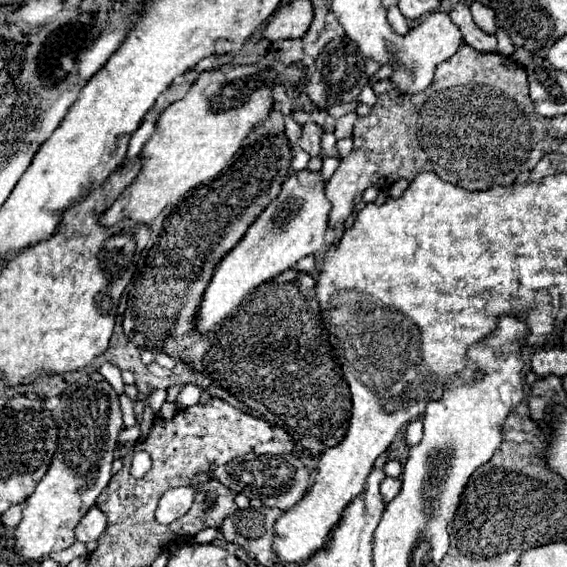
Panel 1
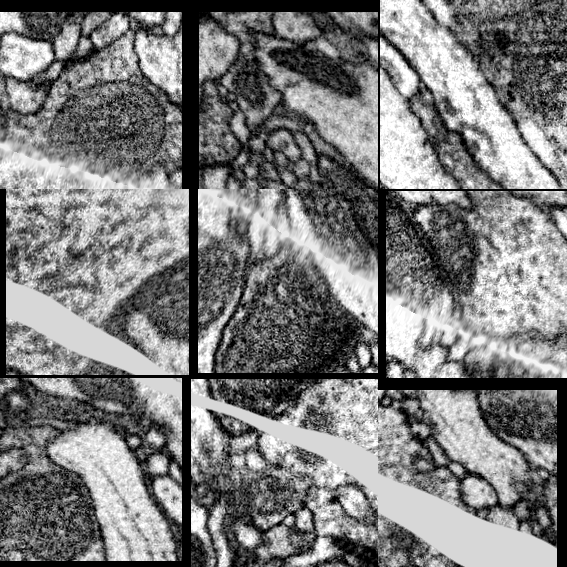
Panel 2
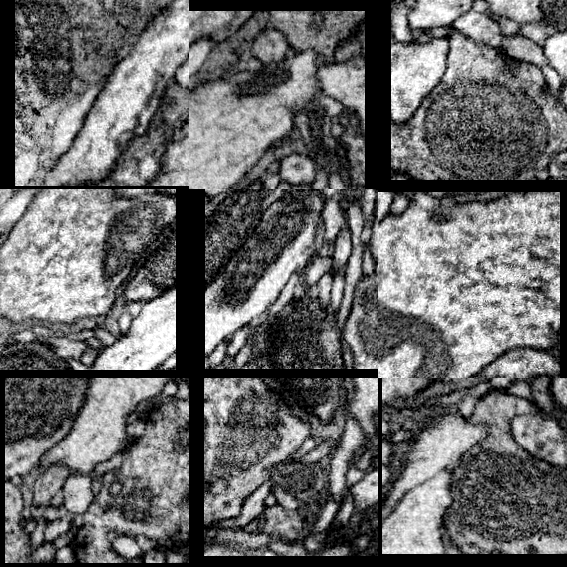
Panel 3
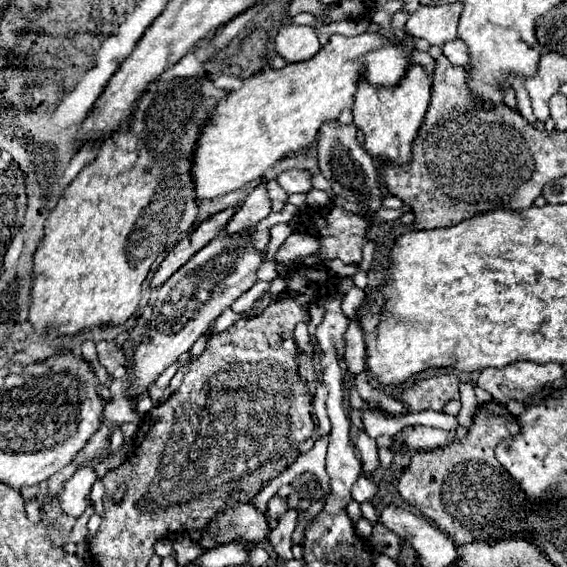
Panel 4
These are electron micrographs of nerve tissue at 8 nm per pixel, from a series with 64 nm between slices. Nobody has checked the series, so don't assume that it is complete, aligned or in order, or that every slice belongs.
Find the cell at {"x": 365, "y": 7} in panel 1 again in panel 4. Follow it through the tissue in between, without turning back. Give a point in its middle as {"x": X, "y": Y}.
{"x": 390, "y": 121}

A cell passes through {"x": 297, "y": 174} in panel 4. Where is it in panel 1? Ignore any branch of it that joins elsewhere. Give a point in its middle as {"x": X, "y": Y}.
{"x": 311, "y": 140}

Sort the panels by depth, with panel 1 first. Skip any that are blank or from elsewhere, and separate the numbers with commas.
1, 2, 3, 4

